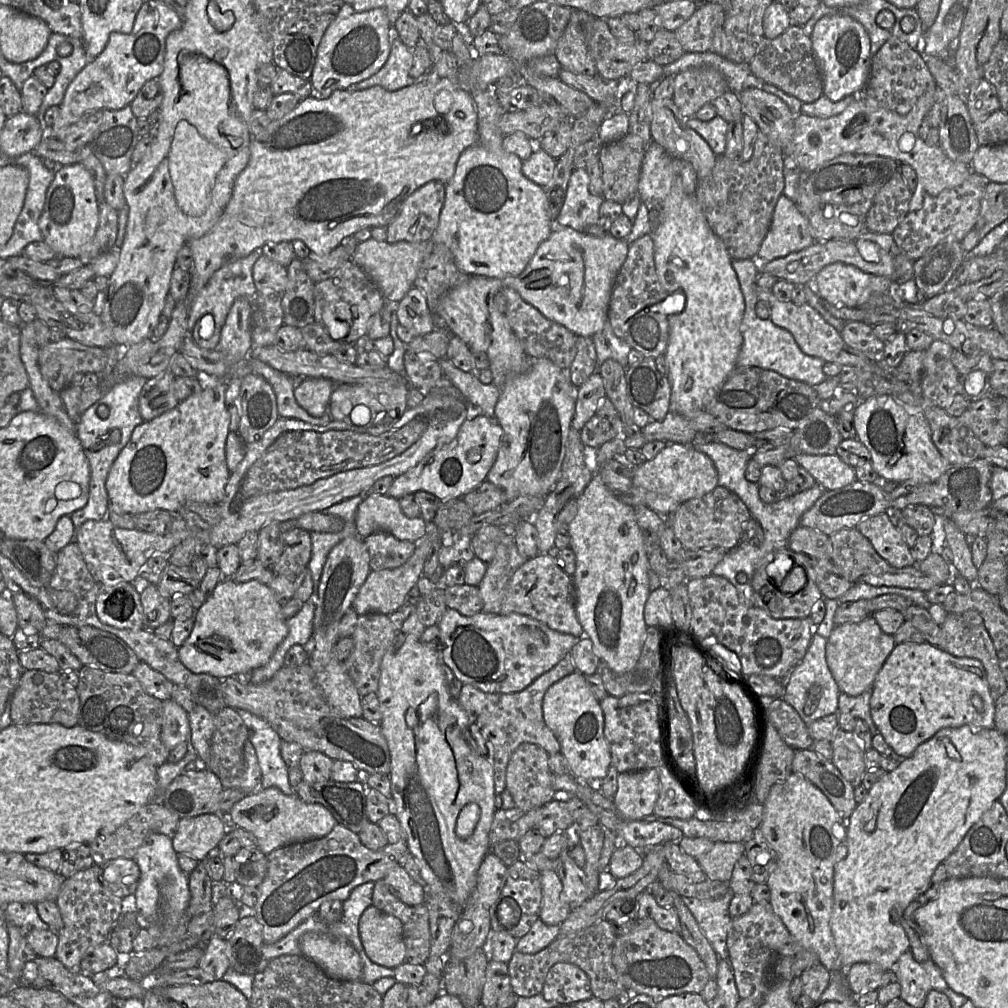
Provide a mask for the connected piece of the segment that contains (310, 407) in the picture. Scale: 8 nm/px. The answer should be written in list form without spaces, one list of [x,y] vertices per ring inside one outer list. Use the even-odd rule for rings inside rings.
[[[302,378],[303,380],[295,386],[294,389],[294,396],[297,403],[305,409],[311,416],[319,417],[322,416],[326,411],[328,411],[328,405],[330,401],[331,394],[334,390],[335,384],[341,383],[334,383],[330,379],[327,378]]]

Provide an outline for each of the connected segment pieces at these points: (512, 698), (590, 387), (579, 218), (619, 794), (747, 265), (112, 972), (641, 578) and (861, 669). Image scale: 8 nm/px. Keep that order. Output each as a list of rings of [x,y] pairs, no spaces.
[[[571,651],[552,669],[536,678],[520,692],[501,694],[486,693],[470,684],[463,684],[459,705],[466,711],[470,723],[474,723],[483,738],[481,745],[476,744],[480,754],[487,757],[493,766],[495,794],[500,795],[506,789],[506,770],[509,759],[517,747],[524,743],[533,743],[542,747],[549,755],[561,751],[560,742],[548,728],[543,717],[543,698],[547,689],[563,677],[576,671]]]
[[[596,370],[586,382],[578,387],[576,410],[571,427],[580,431],[589,419],[596,414],[600,400],[605,396],[603,378]]]
[[[576,169],[572,172],[565,200],[555,227],[570,227],[578,232],[584,232],[590,225],[598,224],[602,196],[592,195],[589,191],[589,175],[586,169]]]
[[[656,768],[618,774],[614,804],[628,820],[640,820],[653,814],[659,796],[659,774]]]
[[[757,258],[732,260],[732,267],[737,274],[745,301],[745,310],[741,322],[743,344],[737,358],[737,363],[739,367],[756,366],[772,370],[786,378],[816,387],[828,378],[823,372],[823,366],[826,362],[821,358],[802,352],[789,331],[776,326],[771,319],[761,319],[756,314],[756,303],[758,301],[756,295],[756,278],[759,274],[758,262]]]
[[[114,966],[105,972],[96,973],[90,978],[100,988],[119,1000],[142,998],[147,992],[140,982],[128,978],[124,974],[124,970],[119,971],[118,966]]]
[[[594,473],[578,499],[577,511],[567,525],[570,548],[576,556],[576,570],[572,576],[576,592],[576,616],[586,637],[593,643],[595,654],[617,673],[630,671],[637,664],[646,638],[647,625],[644,607],[650,594],[648,555],[643,535],[637,523],[634,507],[619,501]]]
[[[873,616],[858,623],[835,626],[826,646],[826,661],[840,692],[858,696],[872,689],[874,680],[896,646],[893,635],[882,631]]]

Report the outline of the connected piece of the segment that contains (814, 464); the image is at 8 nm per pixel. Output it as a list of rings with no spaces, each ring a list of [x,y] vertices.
[[[802,454],[794,458],[826,490],[845,487],[857,480],[855,468],[847,465],[837,455]]]

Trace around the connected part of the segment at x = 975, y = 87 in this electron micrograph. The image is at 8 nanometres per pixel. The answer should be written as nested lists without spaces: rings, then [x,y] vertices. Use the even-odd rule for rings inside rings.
[[[984,78],[969,87],[966,105],[974,125],[983,122],[993,112],[1001,109],[994,86]]]

